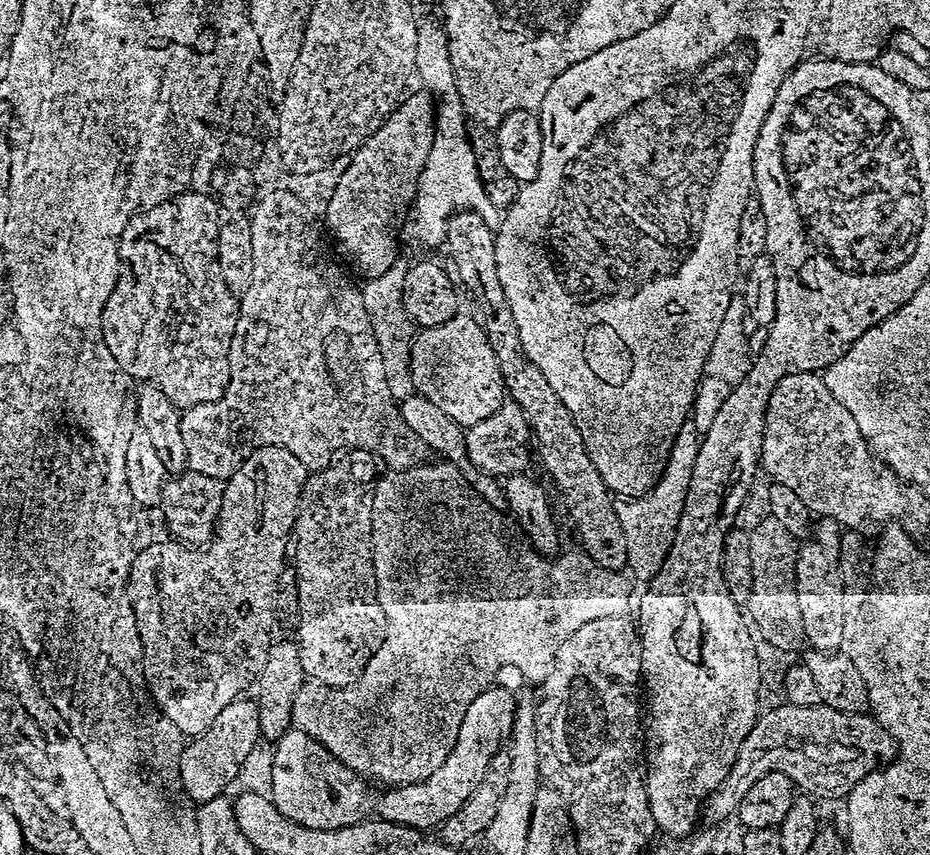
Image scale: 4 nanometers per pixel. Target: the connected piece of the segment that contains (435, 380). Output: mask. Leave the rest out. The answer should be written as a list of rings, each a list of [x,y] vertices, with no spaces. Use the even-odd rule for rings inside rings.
[[[461,310],[446,322],[421,327],[418,336],[424,340],[417,339],[414,344],[414,376],[432,388],[428,389],[431,395],[445,405],[448,413],[487,414],[493,412],[497,404],[504,403],[503,370],[488,339],[487,327],[481,321],[479,324],[474,317],[467,316],[467,311]],[[452,404],[456,404],[457,409]]]

